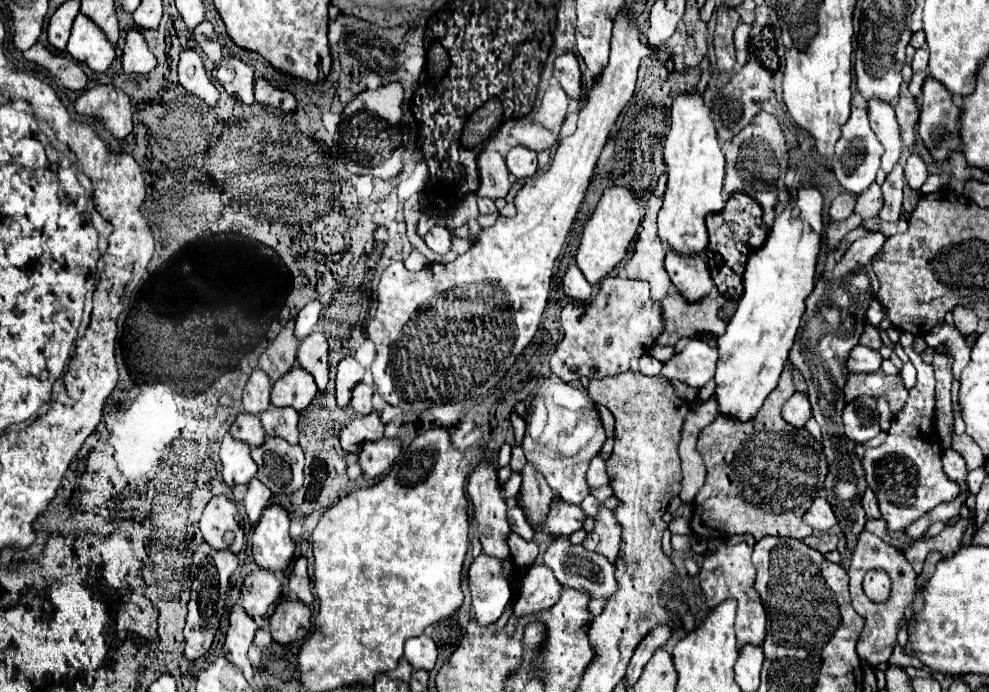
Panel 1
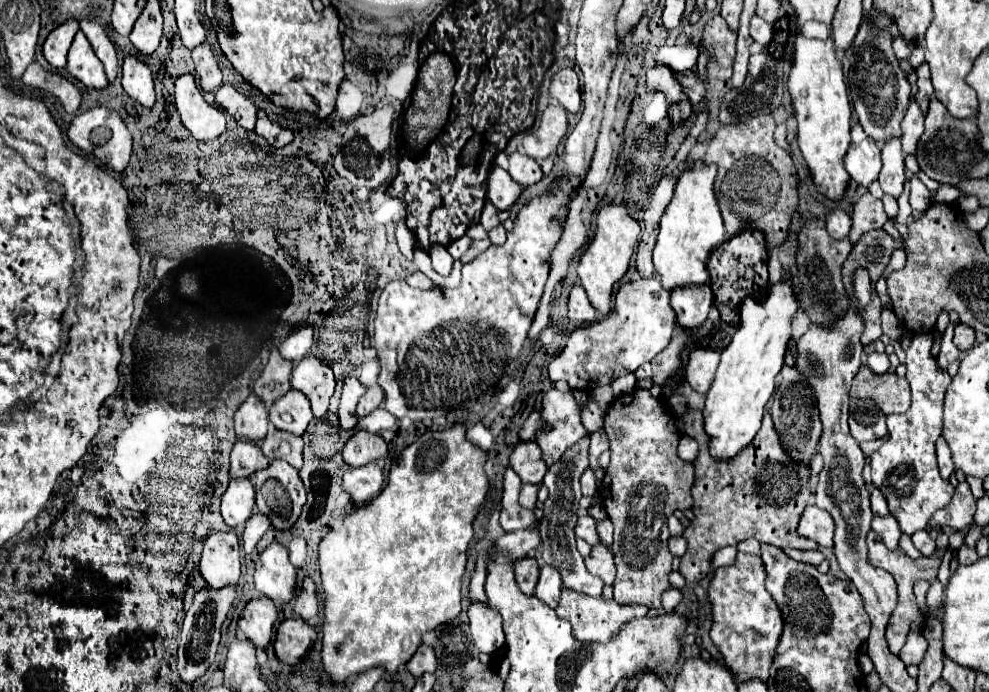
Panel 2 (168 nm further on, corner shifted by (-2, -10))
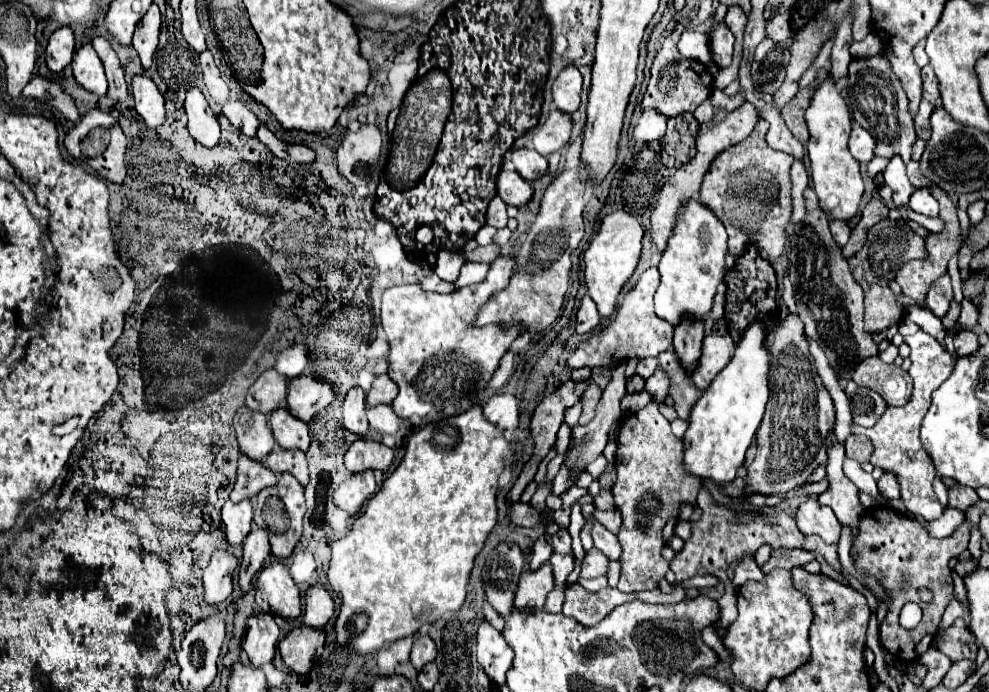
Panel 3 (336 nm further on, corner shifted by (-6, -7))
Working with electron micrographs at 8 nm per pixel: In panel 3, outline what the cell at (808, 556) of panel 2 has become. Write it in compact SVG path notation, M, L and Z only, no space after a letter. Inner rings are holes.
M778 549L778 551L772 551L772 557L762 567L762 571L770 573L776 567L792 569L792 567L800 567L800 565L810 563L812 559L814 559L814 553L810 553L810 551L802 551L802 549Z

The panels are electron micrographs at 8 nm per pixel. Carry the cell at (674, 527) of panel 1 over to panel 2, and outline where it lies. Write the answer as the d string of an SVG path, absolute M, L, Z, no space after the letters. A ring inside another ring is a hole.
M672 536L670 544L668 544L668 548L674 556L682 556L686 552L686 546L688 546L688 542L684 540L684 536Z

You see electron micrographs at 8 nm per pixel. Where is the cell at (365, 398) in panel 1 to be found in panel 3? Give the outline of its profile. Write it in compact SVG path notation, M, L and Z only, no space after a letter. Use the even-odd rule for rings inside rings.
M378 375L372 383L372 389L366 395L366 405L374 407L380 403L392 403L394 397L398 395L398 385L388 375Z

